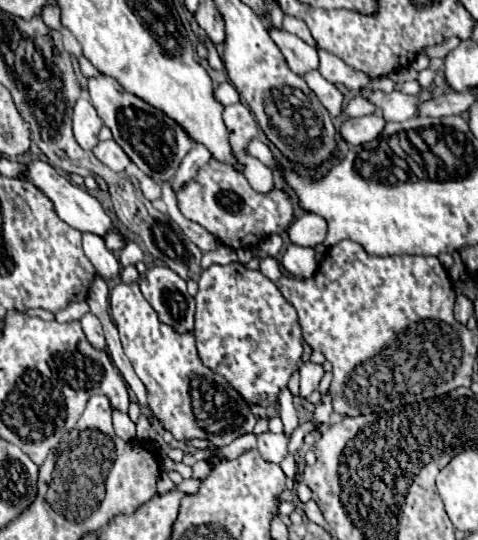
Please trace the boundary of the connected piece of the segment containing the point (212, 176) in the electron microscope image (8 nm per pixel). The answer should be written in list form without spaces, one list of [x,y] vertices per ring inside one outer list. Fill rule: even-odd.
[[[209,160],[197,176],[177,192],[179,210],[185,218],[201,224],[221,244],[239,250],[253,248],[271,234],[281,234],[293,220],[293,204],[287,192],[273,188],[269,194],[255,192],[245,176],[233,166]]]

